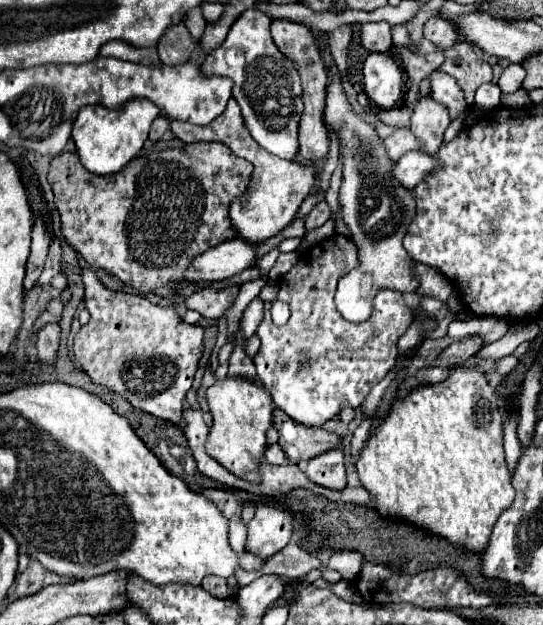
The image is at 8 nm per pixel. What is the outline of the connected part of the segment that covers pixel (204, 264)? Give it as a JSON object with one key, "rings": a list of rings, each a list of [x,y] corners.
{"rings":[[[230,239],[202,255],[196,255],[186,269],[184,279],[188,283],[202,283],[202,281],[222,281],[236,273],[242,273],[256,263],[256,247],[242,241]]]}

